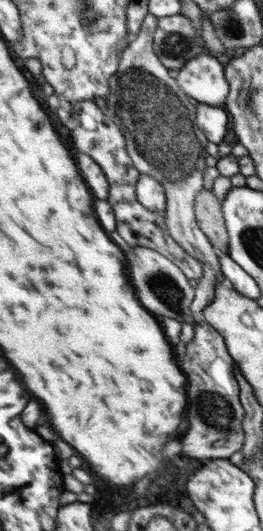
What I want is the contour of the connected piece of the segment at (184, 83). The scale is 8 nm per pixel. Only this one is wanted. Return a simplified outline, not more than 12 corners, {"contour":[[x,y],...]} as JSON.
{"contour":[[205,52],[178,68],[177,86],[197,103],[226,101],[222,65]]}

